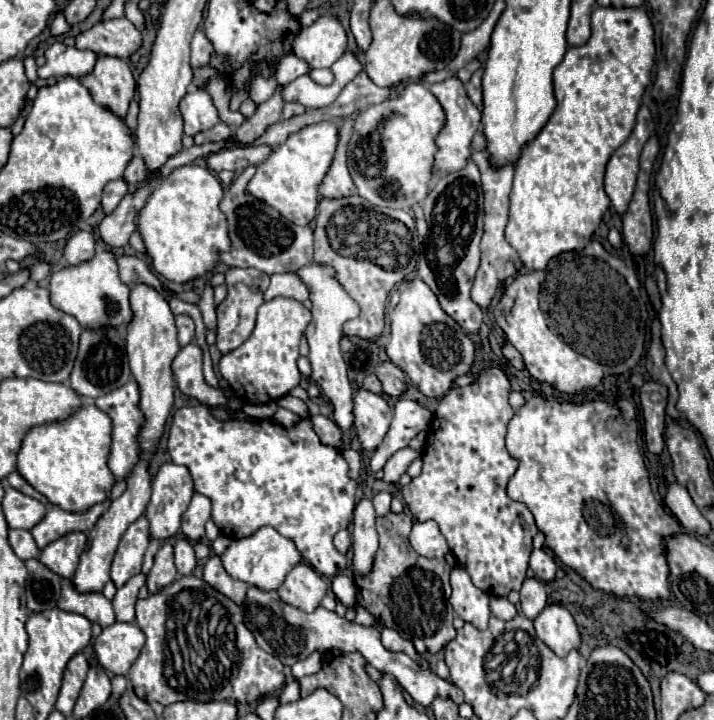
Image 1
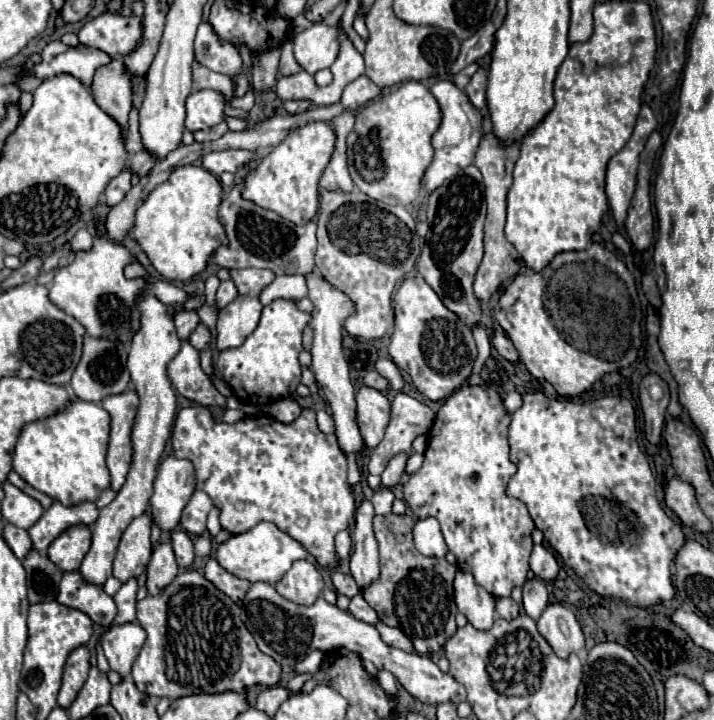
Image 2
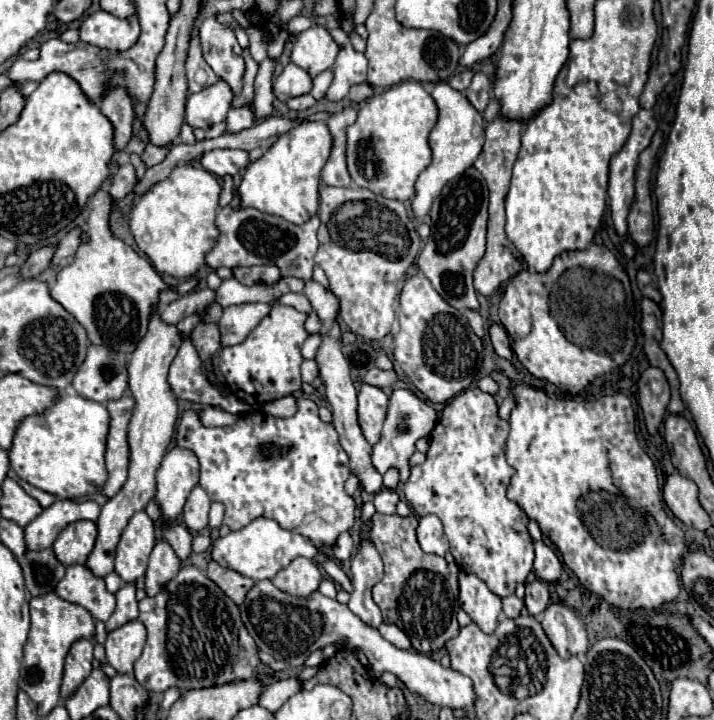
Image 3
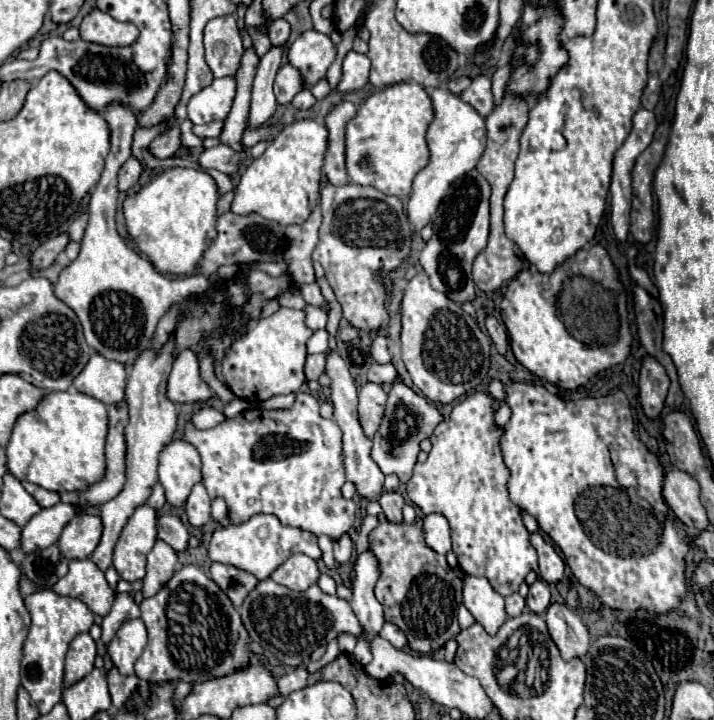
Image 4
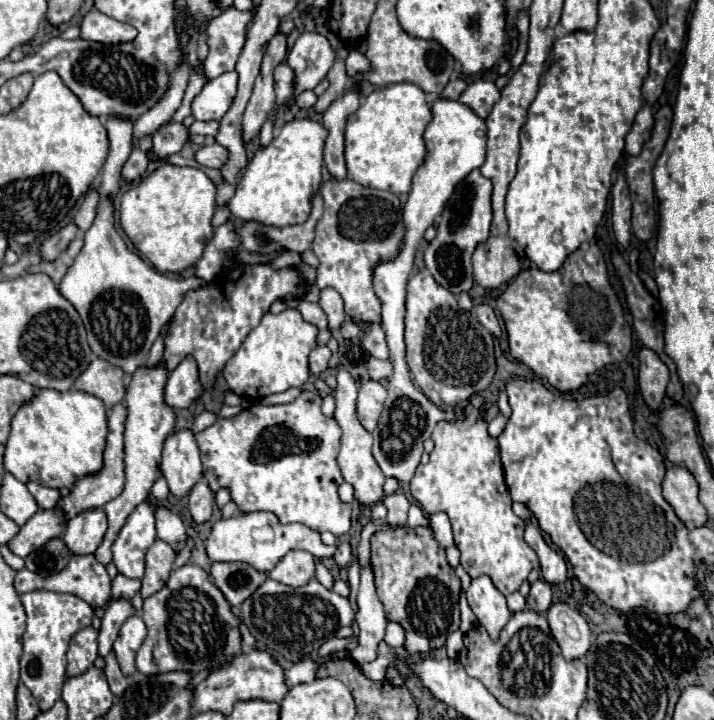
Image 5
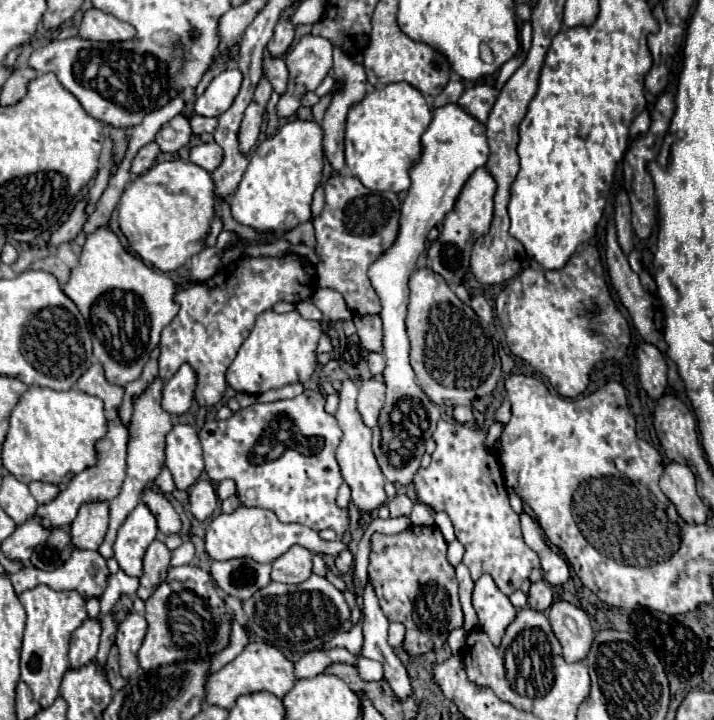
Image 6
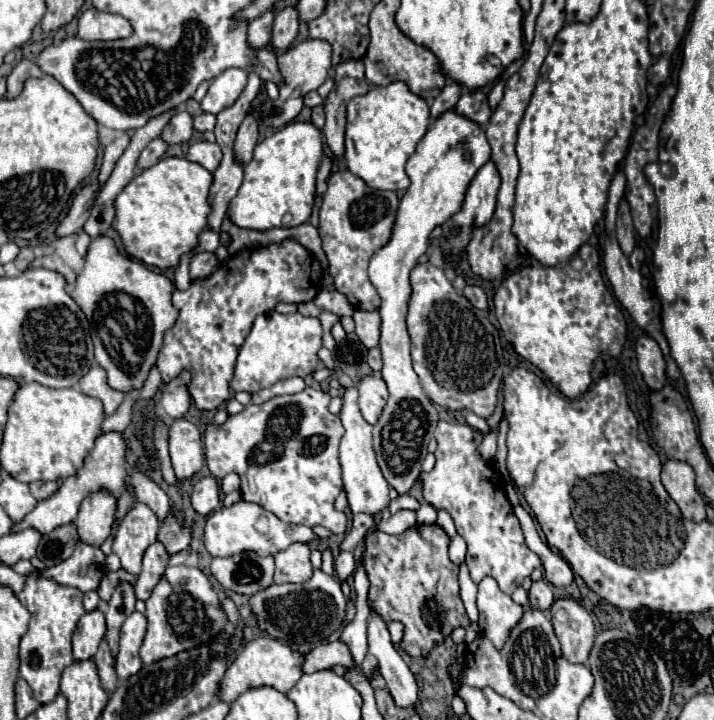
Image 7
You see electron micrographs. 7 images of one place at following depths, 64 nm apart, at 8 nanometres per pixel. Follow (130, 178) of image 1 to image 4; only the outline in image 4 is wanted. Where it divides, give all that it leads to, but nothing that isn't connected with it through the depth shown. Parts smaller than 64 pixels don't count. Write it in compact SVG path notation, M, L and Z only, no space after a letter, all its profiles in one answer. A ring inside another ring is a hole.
M174 126L168 132L156 136L150 142L150 146L148 146L148 150L152 152L152 156L156 156L160 160L162 158L170 158L178 148L180 148L180 128L178 126Z

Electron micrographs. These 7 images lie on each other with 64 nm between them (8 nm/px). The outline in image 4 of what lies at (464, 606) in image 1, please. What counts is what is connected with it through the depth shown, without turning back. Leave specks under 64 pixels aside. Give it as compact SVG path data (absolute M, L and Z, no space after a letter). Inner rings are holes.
M464 576L462 604L470 610L470 614L476 618L476 622L480 626L484 626L484 630L490 636L494 636L496 630L506 620L504 598L490 586L490 582L486 578Z

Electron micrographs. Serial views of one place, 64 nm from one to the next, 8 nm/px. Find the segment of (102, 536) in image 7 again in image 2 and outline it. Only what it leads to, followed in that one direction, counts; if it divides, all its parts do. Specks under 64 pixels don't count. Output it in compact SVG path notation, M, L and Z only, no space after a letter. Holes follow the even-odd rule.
M72 526L50 544L46 554L62 572L74 572L80 568L80 562L90 548L90 540L92 534L88 526Z

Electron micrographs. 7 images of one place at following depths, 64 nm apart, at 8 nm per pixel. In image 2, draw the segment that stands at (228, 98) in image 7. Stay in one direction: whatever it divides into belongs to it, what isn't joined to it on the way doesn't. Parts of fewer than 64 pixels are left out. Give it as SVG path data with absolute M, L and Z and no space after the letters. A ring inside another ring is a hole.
M198 90L186 98L186 130L206 130L224 120L224 98L214 90Z

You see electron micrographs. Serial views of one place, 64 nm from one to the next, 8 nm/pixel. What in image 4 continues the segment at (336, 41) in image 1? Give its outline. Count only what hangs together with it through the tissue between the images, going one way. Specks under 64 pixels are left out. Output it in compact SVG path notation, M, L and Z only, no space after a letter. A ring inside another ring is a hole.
M306 30L300 34L300 38L288 50L288 60L302 72L306 86L312 86L324 78L334 58L336 46L326 34L316 30Z

